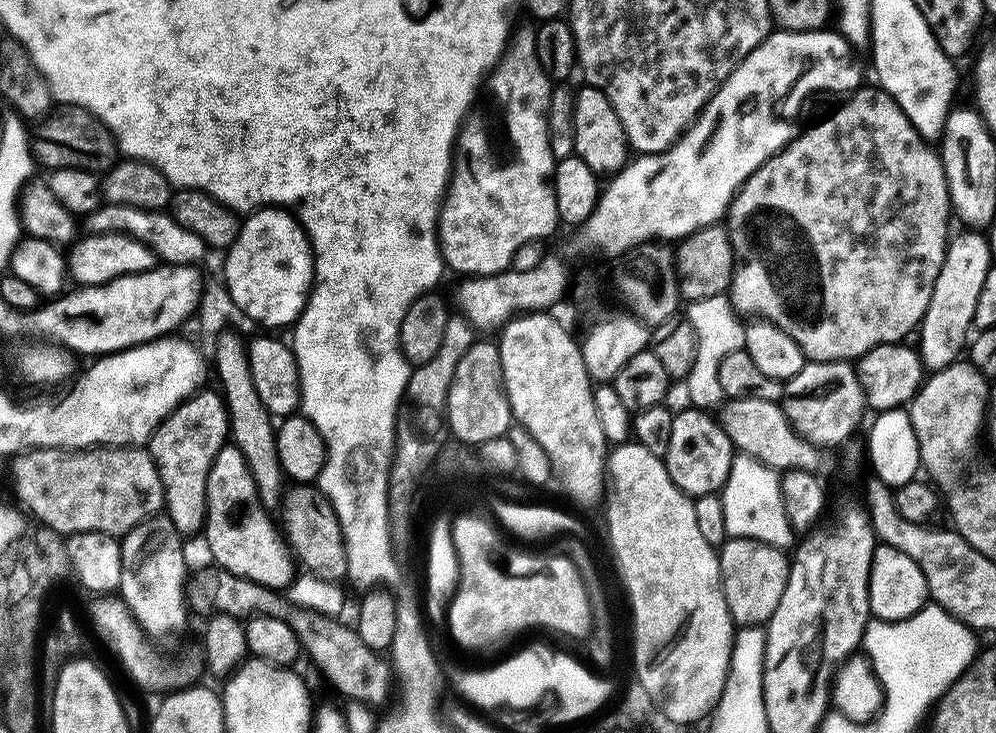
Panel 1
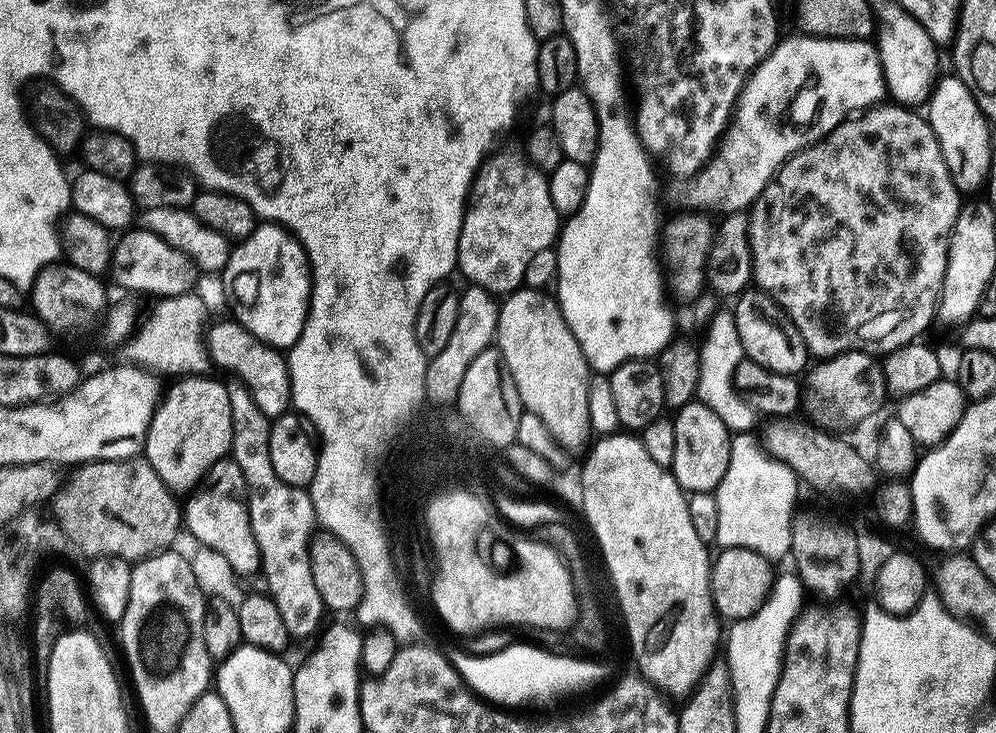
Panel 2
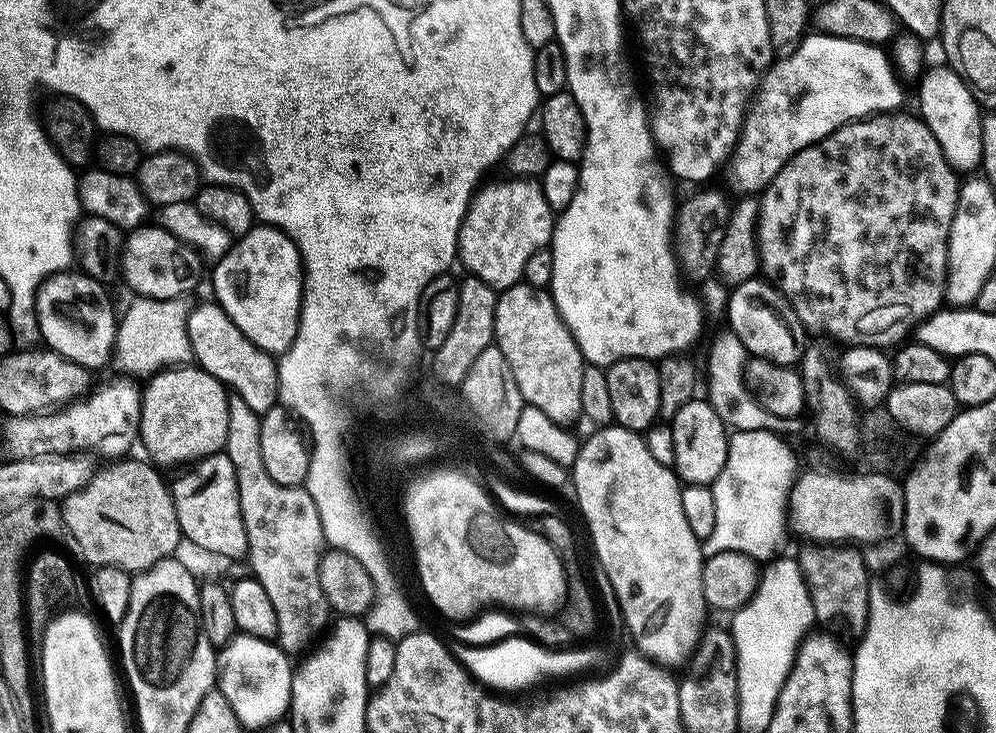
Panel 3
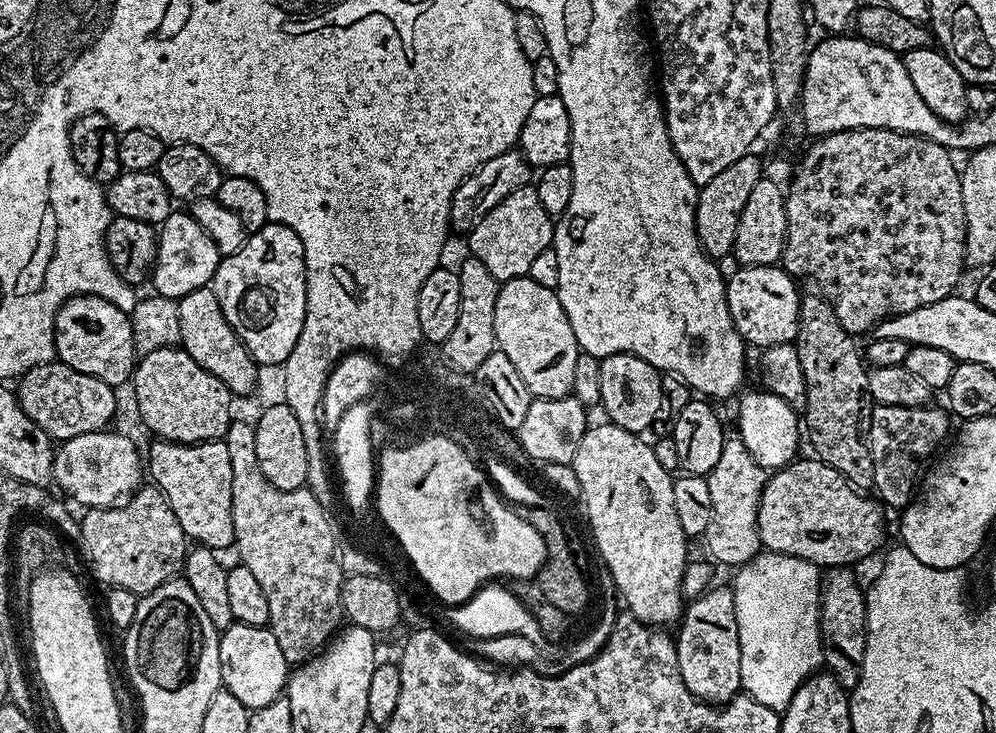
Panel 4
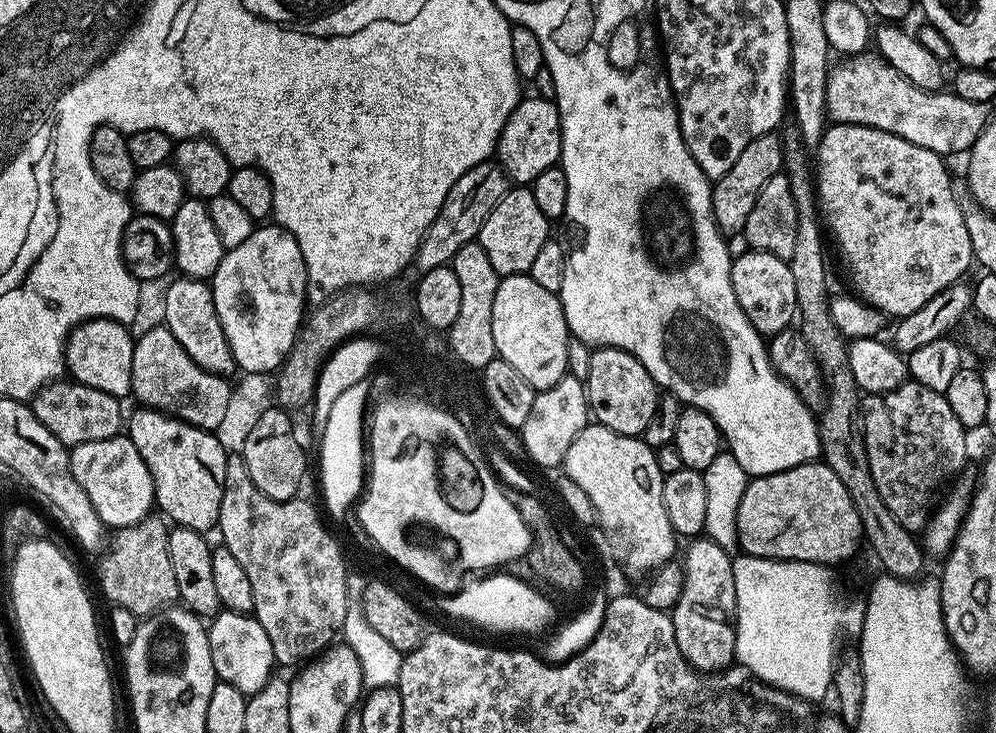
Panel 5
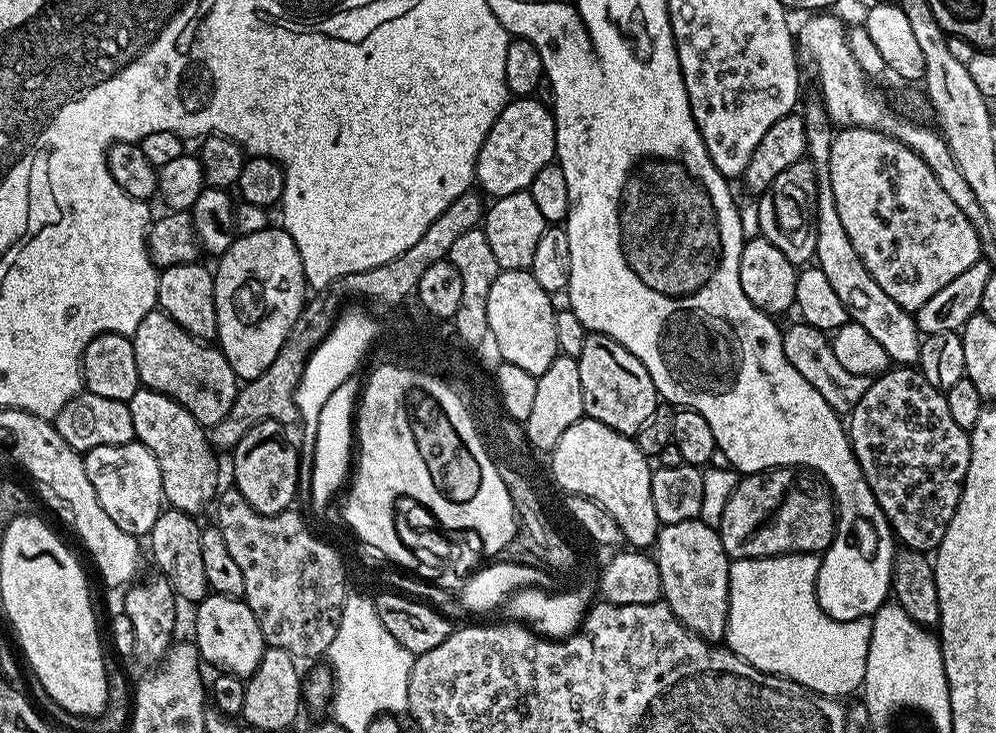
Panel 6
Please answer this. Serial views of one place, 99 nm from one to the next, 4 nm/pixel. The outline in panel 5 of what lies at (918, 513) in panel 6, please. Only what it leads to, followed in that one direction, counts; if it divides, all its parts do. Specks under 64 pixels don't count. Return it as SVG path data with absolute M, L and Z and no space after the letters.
M905 382L889 392L863 397L862 427L870 474L882 501L906 530L923 533L941 503L940 491L968 460L969 433L964 424L954 418L954 410L950 410L942 392Z

